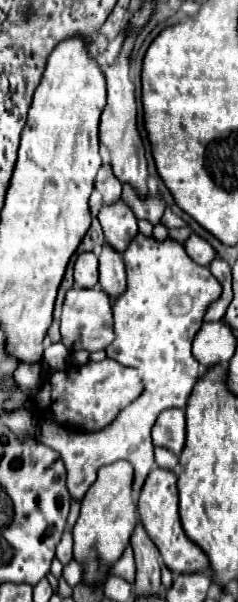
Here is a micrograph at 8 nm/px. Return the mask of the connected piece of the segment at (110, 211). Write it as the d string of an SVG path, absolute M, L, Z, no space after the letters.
M123 200L105 204L99 210L99 222L103 226L105 240L117 252L123 252L123 248L127 248L127 240L131 240L131 236L137 232L137 218Z

